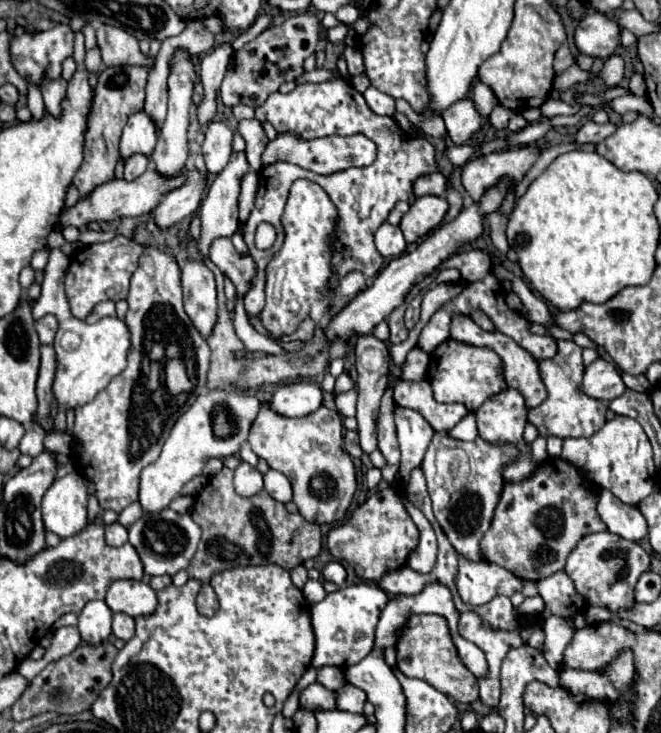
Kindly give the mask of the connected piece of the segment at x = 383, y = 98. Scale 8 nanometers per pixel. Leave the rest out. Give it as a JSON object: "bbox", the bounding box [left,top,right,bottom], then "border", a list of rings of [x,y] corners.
{"bbox":[363,87,395,117],"border":[[[369,87],[363,93],[363,97],[365,97],[365,101],[367,101],[367,105],[371,107],[373,113],[377,113],[377,115],[389,115],[389,117],[395,115],[395,99],[391,95],[381,93],[375,87]]]}

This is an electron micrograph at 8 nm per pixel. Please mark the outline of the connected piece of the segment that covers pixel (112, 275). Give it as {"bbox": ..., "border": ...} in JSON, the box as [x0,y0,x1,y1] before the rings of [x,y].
{"bbox":[65,235,143,319],"border":[[[117,235],[107,243],[93,243],[85,249],[79,249],[79,255],[73,255],[73,263],[65,279],[65,293],[71,305],[71,313],[79,319],[85,319],[97,303],[107,299],[125,299],[129,289],[129,279],[137,269],[141,253],[143,247],[123,235]]]}

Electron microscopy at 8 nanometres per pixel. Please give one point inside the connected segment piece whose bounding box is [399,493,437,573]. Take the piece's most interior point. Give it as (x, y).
(422, 559)

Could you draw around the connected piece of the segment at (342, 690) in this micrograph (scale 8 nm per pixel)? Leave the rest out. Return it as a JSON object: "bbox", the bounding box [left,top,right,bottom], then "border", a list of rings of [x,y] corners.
{"bbox":[335,683,367,713],"border":[[[345,683],[345,685],[339,687],[335,693],[337,693],[335,709],[339,709],[339,711],[349,711],[349,713],[363,713],[363,703],[367,701],[367,697],[363,695],[363,691],[359,691],[357,687]]]}

